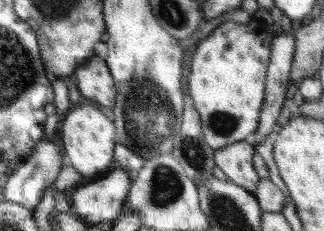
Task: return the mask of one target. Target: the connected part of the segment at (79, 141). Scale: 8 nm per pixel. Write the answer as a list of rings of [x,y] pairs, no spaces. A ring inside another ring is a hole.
[[[76,104],[67,112],[62,126],[63,150],[67,167],[74,167],[79,175],[89,176],[105,170],[113,160],[113,148],[116,148],[113,122],[97,107]]]

